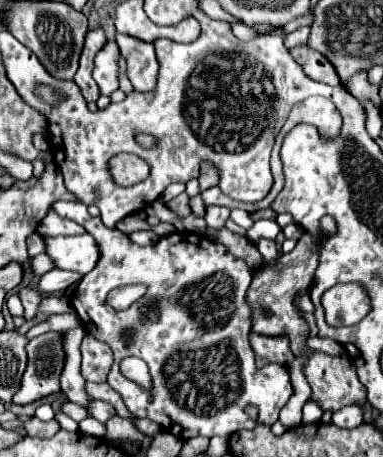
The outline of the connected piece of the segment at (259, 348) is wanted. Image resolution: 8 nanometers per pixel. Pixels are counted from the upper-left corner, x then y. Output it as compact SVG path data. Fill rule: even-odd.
M251 333L251 345L257 357L257 367L263 367L267 363L281 363L287 365L293 361L293 353L289 349L287 339L279 335L279 339L269 335L255 335Z

